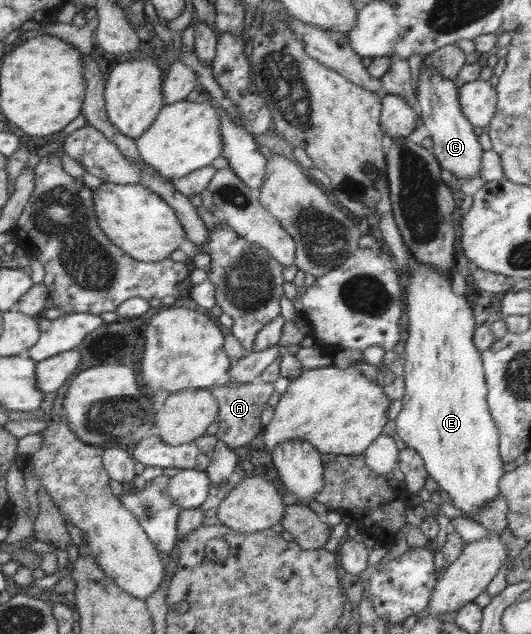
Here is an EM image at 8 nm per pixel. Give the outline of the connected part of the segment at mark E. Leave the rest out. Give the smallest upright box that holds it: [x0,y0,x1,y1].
[396,254,505,515]

